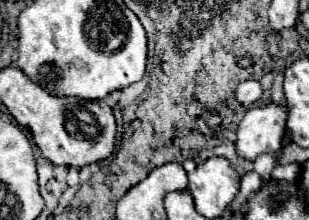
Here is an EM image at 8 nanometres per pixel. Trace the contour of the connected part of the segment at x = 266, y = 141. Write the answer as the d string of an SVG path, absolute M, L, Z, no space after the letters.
M267 104L251 108L237 126L235 148L245 160L255 160L261 154L275 154L281 148L285 134L287 108Z

